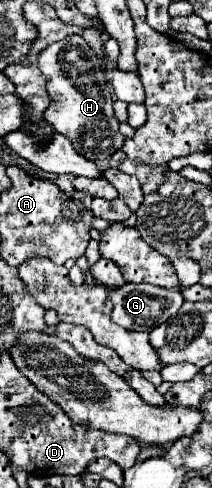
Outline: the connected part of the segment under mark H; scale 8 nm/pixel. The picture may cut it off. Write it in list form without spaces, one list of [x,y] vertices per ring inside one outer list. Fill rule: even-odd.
[[[69,36],[61,42],[51,44],[47,50],[41,52],[39,56],[39,70],[45,74],[47,78],[47,92],[51,96],[51,104],[45,112],[47,122],[65,138],[69,138],[73,142],[73,146],[79,150],[79,154],[83,154],[89,160],[95,160],[101,166],[107,166],[107,162],[111,160],[111,156],[123,146],[125,136],[119,132],[119,120],[115,118],[113,112],[113,102],[111,102],[111,82],[107,72],[103,72],[99,68],[99,58],[93,54],[93,50],[89,48],[89,44],[81,38],[81,36]]]

